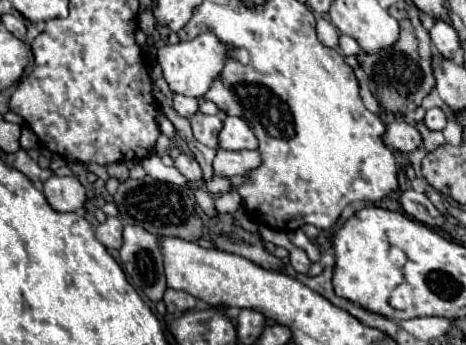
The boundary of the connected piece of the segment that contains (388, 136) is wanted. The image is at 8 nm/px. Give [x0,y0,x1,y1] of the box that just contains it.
[383,121,423,153]

